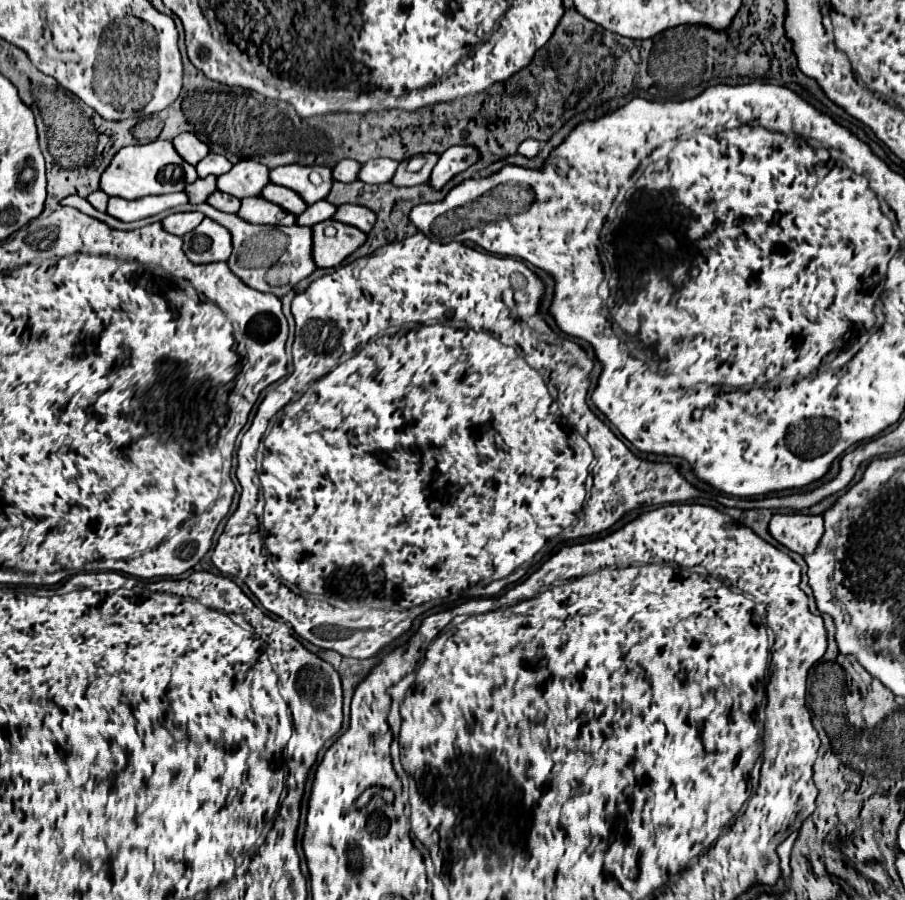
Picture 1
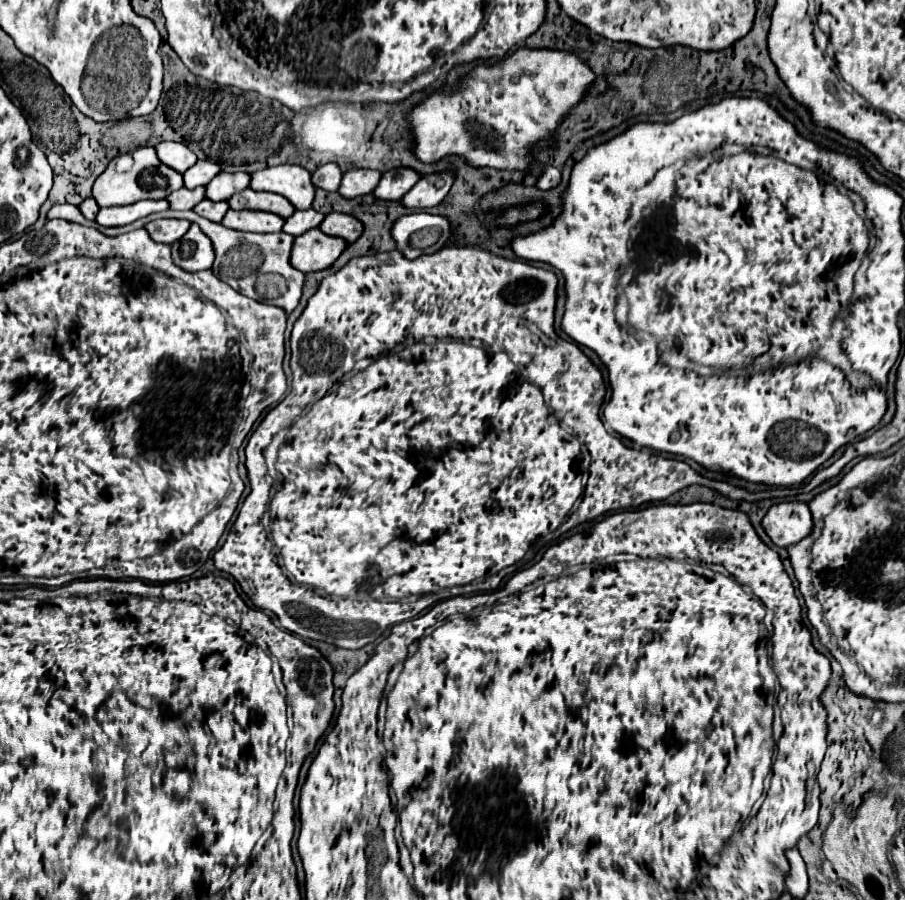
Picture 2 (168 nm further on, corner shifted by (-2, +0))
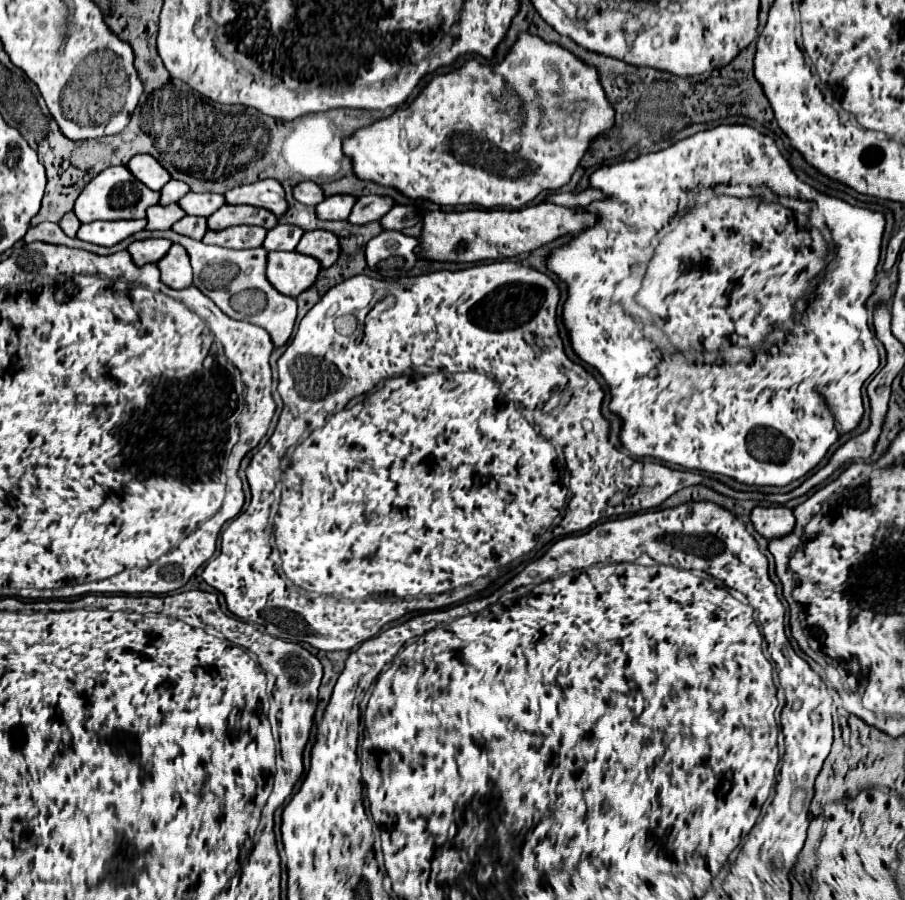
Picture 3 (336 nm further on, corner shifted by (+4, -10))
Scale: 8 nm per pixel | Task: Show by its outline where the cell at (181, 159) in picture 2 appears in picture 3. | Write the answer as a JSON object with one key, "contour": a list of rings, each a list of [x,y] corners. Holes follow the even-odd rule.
{"contour":[[[134,155],[126,167],[134,179],[152,187],[152,191],[160,191],[170,181],[170,173],[152,155]]]}

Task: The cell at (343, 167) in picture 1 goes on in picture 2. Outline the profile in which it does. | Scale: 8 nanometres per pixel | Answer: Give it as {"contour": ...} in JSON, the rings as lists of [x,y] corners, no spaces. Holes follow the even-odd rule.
{"contour":[[[326,163],[320,169],[312,173],[312,181],[316,187],[326,189],[326,191],[338,191],[340,181],[342,181],[342,169],[336,163]]]}

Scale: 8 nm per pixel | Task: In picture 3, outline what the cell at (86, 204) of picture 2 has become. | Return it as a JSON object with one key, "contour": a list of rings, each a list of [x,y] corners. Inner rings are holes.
{"contour":[[[70,211],[70,213],[66,213],[66,215],[60,219],[58,225],[62,227],[62,231],[64,231],[68,237],[74,237],[76,231],[78,231],[78,227],[80,227],[80,221],[78,221],[78,219],[74,217],[74,213]]]}

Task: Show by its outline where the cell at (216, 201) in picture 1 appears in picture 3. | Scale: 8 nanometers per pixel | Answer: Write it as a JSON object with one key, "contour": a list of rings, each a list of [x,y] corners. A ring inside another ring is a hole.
{"contour":[[[182,217],[178,223],[174,223],[172,227],[174,231],[178,231],[180,235],[192,237],[192,239],[202,239],[206,233],[206,219],[204,217]]]}

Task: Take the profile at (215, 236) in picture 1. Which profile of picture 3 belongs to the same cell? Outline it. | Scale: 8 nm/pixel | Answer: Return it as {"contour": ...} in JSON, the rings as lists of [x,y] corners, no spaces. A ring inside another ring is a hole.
{"contour":[[[172,245],[156,267],[160,269],[162,283],[166,283],[170,289],[186,289],[192,285],[192,267],[184,247]]]}

